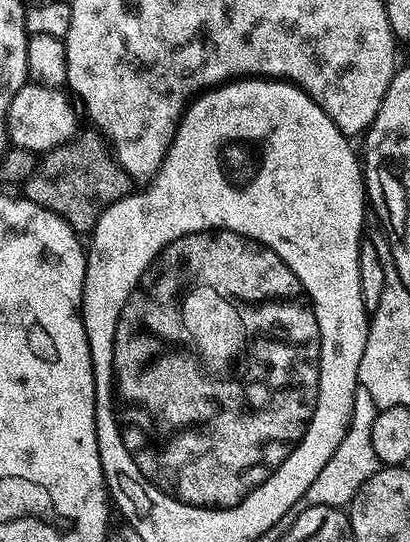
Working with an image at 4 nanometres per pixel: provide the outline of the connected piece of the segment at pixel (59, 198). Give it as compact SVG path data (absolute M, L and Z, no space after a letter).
M94 129L86 130L46 152L25 184L26 199L59 215L77 233L94 231L99 214L133 191L133 180L111 154L107 140Z

